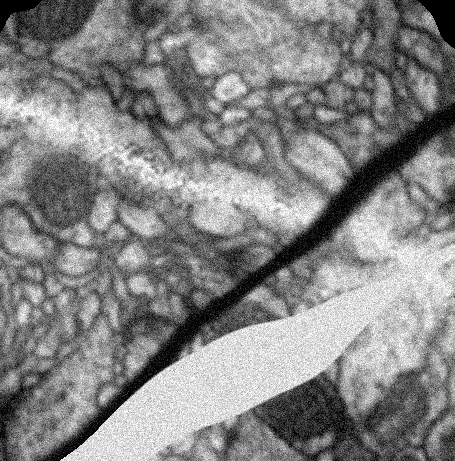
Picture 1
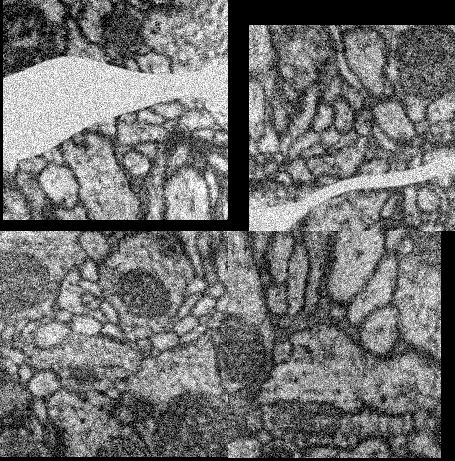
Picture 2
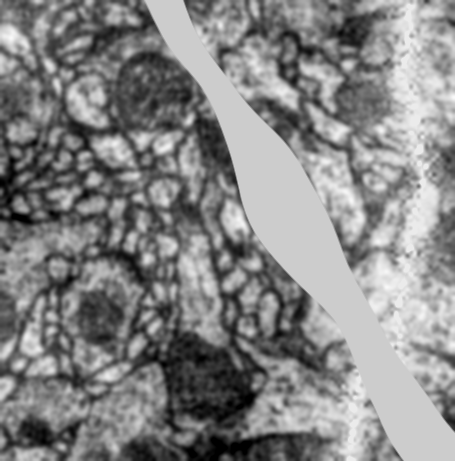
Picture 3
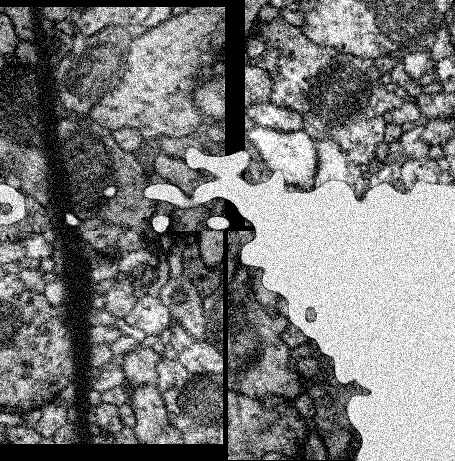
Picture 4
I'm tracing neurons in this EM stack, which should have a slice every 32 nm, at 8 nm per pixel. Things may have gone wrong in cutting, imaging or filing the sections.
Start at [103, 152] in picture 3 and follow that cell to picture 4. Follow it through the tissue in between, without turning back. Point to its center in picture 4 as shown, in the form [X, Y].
[139, 366]

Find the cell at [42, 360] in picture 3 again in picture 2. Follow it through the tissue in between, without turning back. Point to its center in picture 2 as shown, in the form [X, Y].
[87, 326]

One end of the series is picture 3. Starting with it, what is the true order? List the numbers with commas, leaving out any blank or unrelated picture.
3, 2, 1, 4

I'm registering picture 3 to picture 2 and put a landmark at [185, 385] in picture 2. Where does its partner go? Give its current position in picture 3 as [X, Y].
[136, 430]

